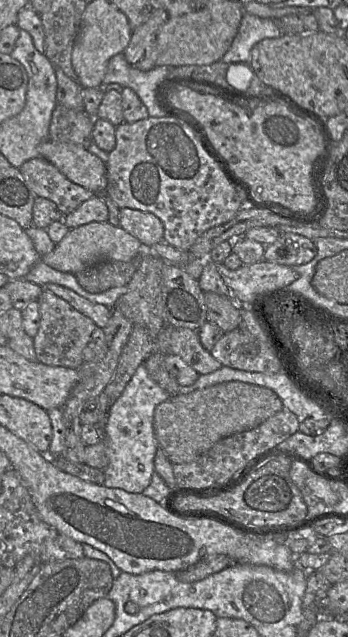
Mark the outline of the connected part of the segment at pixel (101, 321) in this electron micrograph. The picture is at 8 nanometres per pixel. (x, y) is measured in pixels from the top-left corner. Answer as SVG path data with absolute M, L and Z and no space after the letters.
M58 284L43 287L67 301L74 309L93 320L97 327L104 329L108 324L112 310L103 304L93 303L76 292Z

